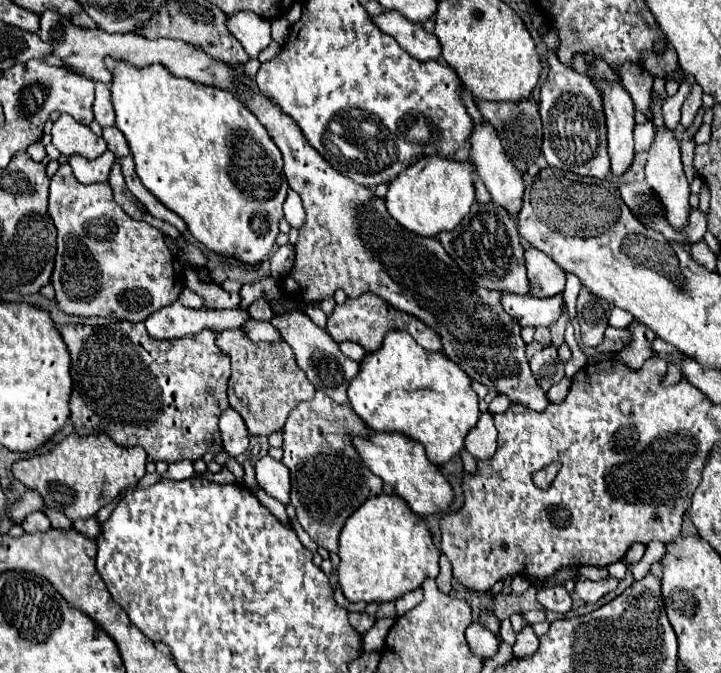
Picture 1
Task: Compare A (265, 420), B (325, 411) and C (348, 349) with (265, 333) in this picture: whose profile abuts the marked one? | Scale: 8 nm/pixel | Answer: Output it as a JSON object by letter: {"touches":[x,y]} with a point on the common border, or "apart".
{"A":{"touches":[259,341]},"B":"apart","C":"apart"}

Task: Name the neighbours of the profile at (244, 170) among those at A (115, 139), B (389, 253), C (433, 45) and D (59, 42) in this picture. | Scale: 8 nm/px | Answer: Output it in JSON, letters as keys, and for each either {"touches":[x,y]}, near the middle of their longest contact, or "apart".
{"A":{"touches":[124,138]},"B":{"touches":[268,134]},"C":"apart","D":{"touches":[163,67]}}

